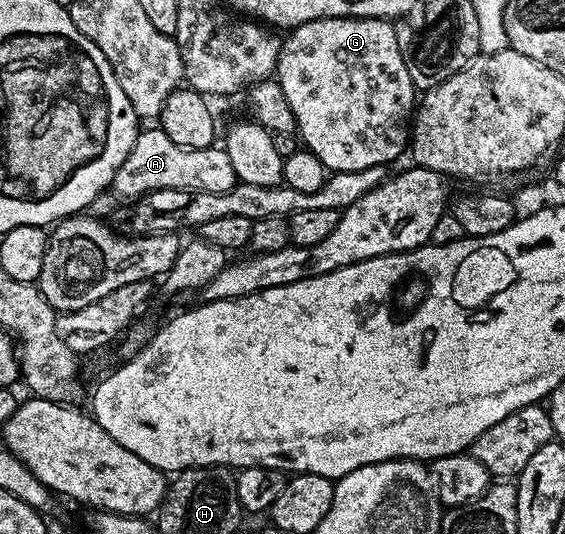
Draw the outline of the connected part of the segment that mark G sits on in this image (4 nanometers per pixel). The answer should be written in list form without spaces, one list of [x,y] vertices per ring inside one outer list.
[[[323,17],[314,19],[310,23],[297,25],[281,40],[274,80],[281,85],[282,92],[286,95],[286,100],[296,120],[295,132],[303,148],[318,155],[318,159],[322,159],[322,163],[329,171],[334,173],[366,171],[366,167],[391,166],[395,157],[400,157],[403,153],[405,156],[410,145],[410,122],[413,120],[414,106],[418,101],[418,90],[410,79],[410,71],[406,71],[406,59],[402,59],[402,50],[398,48],[396,26],[391,20],[382,17]]]

